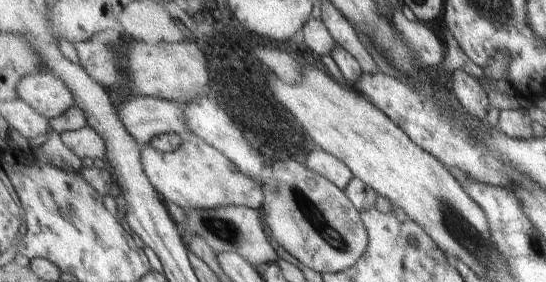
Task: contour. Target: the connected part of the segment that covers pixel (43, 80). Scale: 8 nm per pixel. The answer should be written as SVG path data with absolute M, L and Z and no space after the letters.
M44 68L25 76L16 91L22 101L47 119L59 117L77 106L77 99L65 81Z

